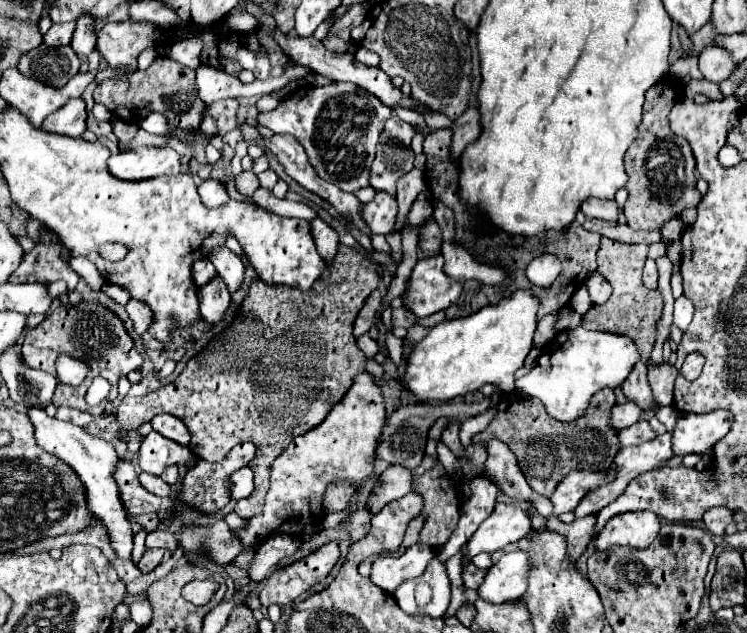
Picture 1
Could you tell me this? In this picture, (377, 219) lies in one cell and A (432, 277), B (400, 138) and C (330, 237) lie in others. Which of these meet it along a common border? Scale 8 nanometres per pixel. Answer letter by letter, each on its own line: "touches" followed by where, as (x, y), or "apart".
A: apart
B: touches (385, 191)
C: apart

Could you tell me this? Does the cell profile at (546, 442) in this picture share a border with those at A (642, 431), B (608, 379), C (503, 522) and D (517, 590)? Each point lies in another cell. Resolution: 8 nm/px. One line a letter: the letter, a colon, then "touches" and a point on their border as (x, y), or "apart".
A: touches (618, 439)
B: touches (552, 416)
C: apart
D: apart

